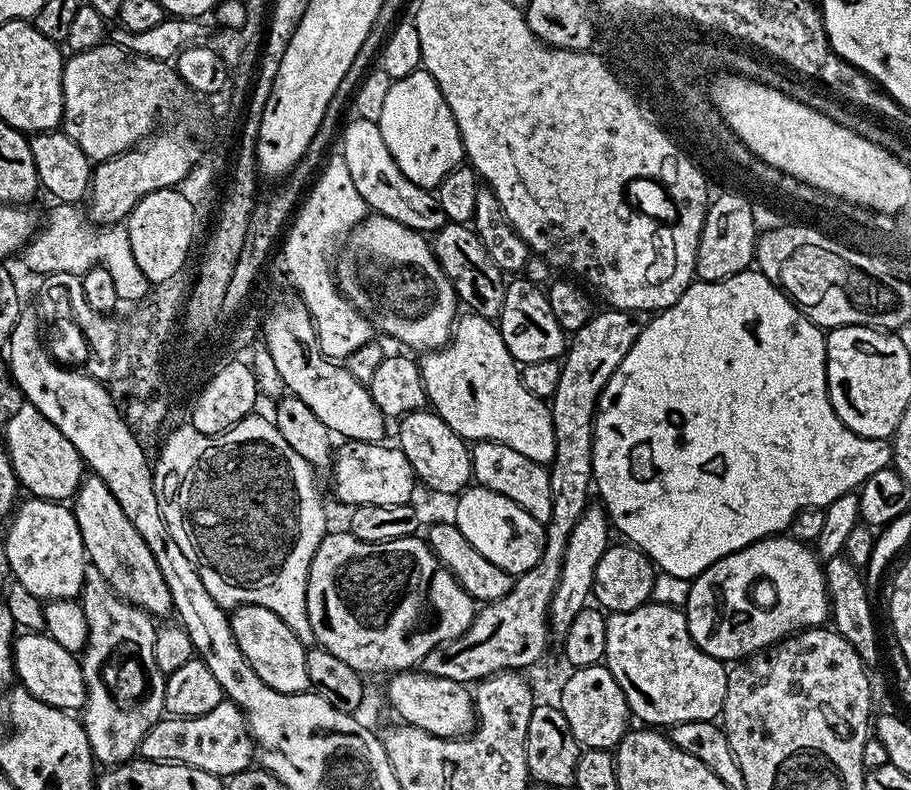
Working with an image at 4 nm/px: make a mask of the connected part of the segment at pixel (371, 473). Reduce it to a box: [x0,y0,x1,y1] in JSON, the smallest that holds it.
[334,440,418,506]

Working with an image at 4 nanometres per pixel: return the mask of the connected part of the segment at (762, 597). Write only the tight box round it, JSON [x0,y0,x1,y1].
[682,534,830,662]

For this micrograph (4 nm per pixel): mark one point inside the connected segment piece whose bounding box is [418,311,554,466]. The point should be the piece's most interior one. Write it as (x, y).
(474, 384)

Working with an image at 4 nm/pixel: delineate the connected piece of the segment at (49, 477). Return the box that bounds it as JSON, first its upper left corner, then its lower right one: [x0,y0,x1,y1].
[3,403,86,502]

